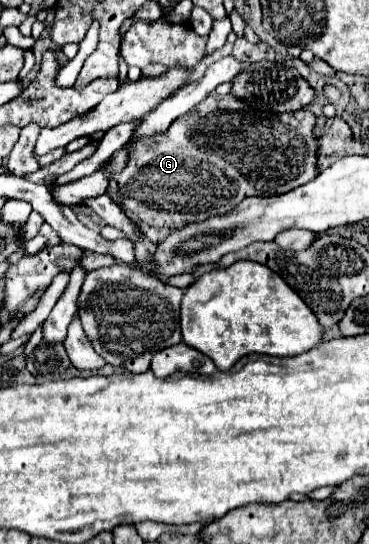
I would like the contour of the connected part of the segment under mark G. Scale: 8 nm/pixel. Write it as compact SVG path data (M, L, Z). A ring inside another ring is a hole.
M210 95L196 109L176 119L168 131L144 139L134 139L124 171L108 179L106 193L114 201L120 201L124 195L124 213L136 225L150 225L158 229L168 227L170 231L176 231L180 227L186 227L190 223L190 217L208 219L212 215L224 215L246 197L286 193L296 185L312 181L320 173L320 145L314 135L316 121L318 117L308 109L280 115L260 115L260 111L234 95Z

